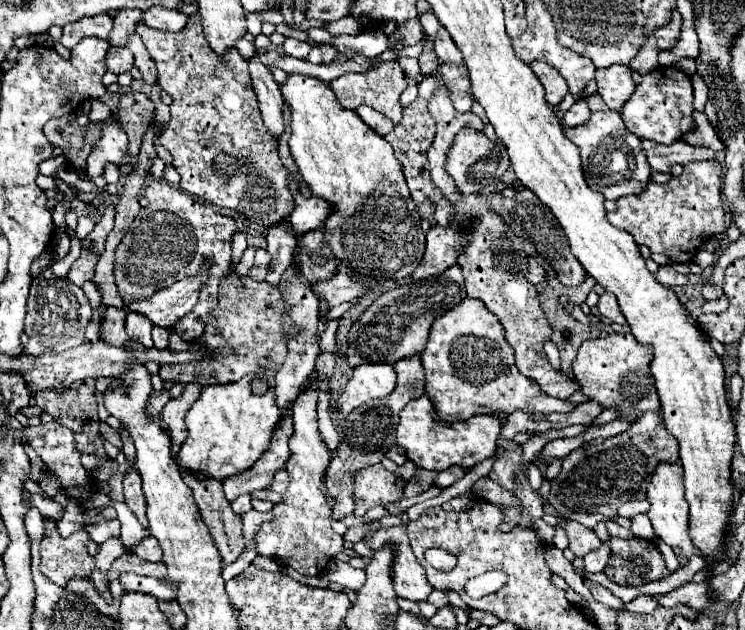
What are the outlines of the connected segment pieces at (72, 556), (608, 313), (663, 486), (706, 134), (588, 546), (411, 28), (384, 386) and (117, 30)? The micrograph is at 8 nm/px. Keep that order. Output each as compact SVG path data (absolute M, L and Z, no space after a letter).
M46 520L44 528L46 534L40 544L42 574L48 576L58 586L66 586L68 580L78 576L90 578L94 570L94 560L87 552L87 543L91 539L89 533L80 530L79 534L64 540L56 530L56 522Z
M602 294L600 296L600 302L598 302L598 310L600 310L600 314L602 316L606 316L606 318L610 318L612 322L616 322L616 324L626 324L626 320L624 320L624 314L620 312L620 308L618 308L618 300L612 296L612 294Z
M660 462L652 474L652 482L646 492L646 500L650 502L648 518L654 526L654 532L660 540L664 540L668 546L682 548L686 558L696 554L696 546L692 544L688 536L688 502L684 498L684 482L682 482L682 466L680 464L668 464Z
M694 112L694 120L696 120L696 130L692 130L688 136L684 136L684 140L692 146L706 146L716 152L724 150L724 142L718 138L718 134L712 128L712 124L708 122L706 114Z
M568 520L564 524L564 532L566 532L568 540L570 540L570 546L568 548L576 556L582 556L584 558L588 552L592 552L592 550L596 550L600 546L598 536L590 528L586 528L586 526L582 526L582 524L574 522L574 520Z
M410 18L406 20L402 26L398 26L394 30L394 34L390 36L390 44L396 44L402 40L404 46L412 46L412 44L418 44L420 42L420 32L422 32L422 26L420 26L420 20L418 18Z
M362 364L354 368L354 376L346 384L336 408L350 414L360 404L388 396L396 386L396 372L390 364Z
M120 10L116 20L114 20L114 26L112 26L112 32L108 36L108 42L110 46L126 46L128 44L128 38L136 32L136 22L140 22L142 18L142 12L132 12L132 10Z

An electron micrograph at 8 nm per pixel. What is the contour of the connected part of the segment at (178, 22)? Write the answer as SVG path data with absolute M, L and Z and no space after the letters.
M152 8L152 12L144 12L142 18L144 24L148 24L150 28L158 28L158 30L168 30L168 32L178 32L186 26L188 16L180 10L166 10L166 8Z

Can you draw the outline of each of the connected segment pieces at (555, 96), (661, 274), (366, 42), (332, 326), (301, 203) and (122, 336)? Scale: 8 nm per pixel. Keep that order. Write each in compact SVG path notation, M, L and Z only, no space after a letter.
M534 60L530 64L530 68L538 76L538 80L542 82L542 86L546 90L546 102L552 106L560 104L564 100L564 96L568 94L568 86L564 84L564 78L552 66L548 66L540 60Z
M662 266L654 276L656 276L656 280L660 280L666 286L682 286L688 282L688 278L684 274L678 274L676 270L672 270L672 266Z
M312 28L312 30L308 30L308 34L317 43L330 44L338 52L344 52L344 54L356 52L356 54L364 54L368 58L374 58L380 52L390 48L388 38L376 28L374 30L366 30L366 32L358 34L358 36L344 36L344 34L342 36L330 36L326 30L320 30L320 28Z
M338 320L328 322L328 326L320 338L320 352L334 352L336 350L336 330L338 330Z
M294 178L292 180L292 194L296 196L296 208L290 216L290 224L298 234L306 234L310 230L320 228L326 220L328 214L334 210L332 204L328 204L324 198L304 198L298 190L298 182Z
M112 308L112 312L108 312L108 316L104 316L104 324L100 324L100 338L106 344L112 344L112 346L128 350L126 342L130 338L124 332L124 316L126 316L126 310Z

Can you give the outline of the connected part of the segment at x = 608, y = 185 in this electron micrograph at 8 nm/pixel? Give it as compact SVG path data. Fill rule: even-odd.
M600 94L588 98L592 116L586 124L566 128L566 138L580 148L584 178L592 190L600 192L606 200L618 200L628 194L640 194L650 178L650 164L646 162L640 138L624 128L620 112L610 110Z

